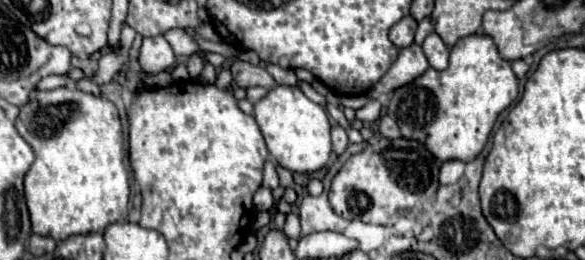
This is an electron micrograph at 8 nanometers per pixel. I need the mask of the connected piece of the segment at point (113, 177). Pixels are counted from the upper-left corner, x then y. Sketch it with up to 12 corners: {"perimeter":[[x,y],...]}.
{"perimeter":[[36,90],[16,128],[34,234],[126,218],[122,124],[108,98]]}

